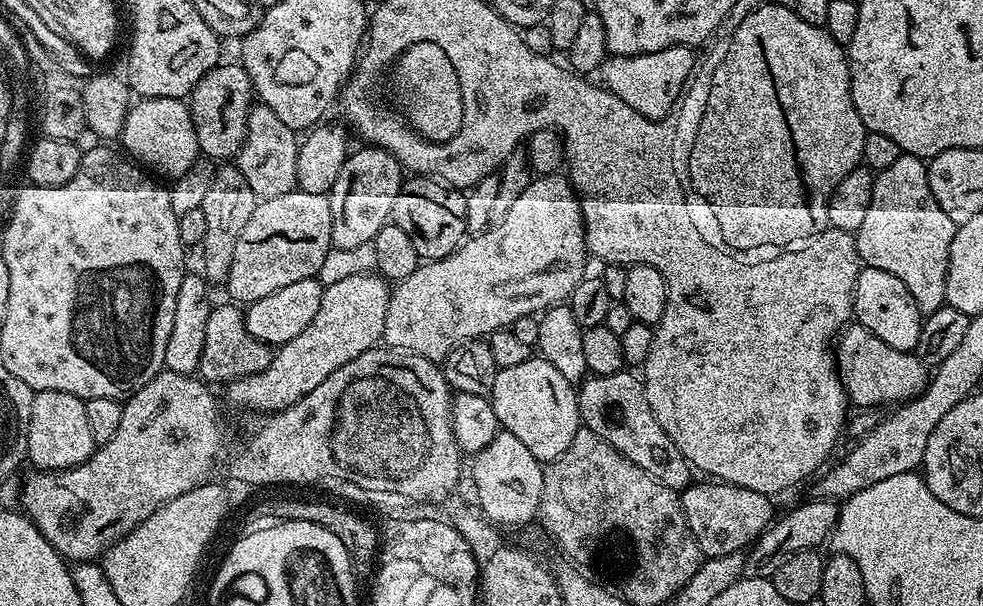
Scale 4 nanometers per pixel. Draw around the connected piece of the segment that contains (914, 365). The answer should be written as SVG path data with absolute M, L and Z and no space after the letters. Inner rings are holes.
M855 322L849 323L839 333L834 344L834 355L836 358L836 372L840 375L840 381L844 384L844 392L847 394L849 401L855 407L857 404L860 407L857 409L860 410L876 410L872 408L880 408L883 404L899 406L907 401L915 400L928 386L929 369L918 359L915 351L899 352L894 350L890 346L886 346L886 342L882 342L882 338L870 334L870 330L866 330Z

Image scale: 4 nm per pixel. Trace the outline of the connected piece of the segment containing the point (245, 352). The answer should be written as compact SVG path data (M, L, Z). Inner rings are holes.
M217 303L210 318L206 318L206 343L202 345L202 358L198 369L199 379L209 385L227 386L233 380L241 380L250 374L258 374L270 366L273 345L263 344L250 330L246 330L244 312L235 303Z

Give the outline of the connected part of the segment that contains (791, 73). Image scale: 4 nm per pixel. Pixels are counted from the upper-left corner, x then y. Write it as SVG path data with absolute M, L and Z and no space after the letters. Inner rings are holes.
M766 2L758 10L754 10L747 18L742 22L742 26L738 26L738 30L734 30L734 34L728 41L728 49L726 54L722 58L722 62L718 66L718 70L714 70L712 75L712 85L710 86L710 98L706 98L706 110L702 114L702 122L698 126L698 134L694 138L694 146L690 150L690 158L688 159L688 178L693 188L696 190L697 197L703 200L707 211L712 213L712 219L715 227L720 227L719 239L723 241L729 249L737 250L741 248L742 251L748 252L751 248L772 248L768 250L784 250L789 246L799 245L801 242L807 242L814 236L819 236L822 232L827 232L830 225L828 222L828 198L834 189L838 186L840 179L846 174L850 174L856 168L861 167L864 158L864 137L866 135L866 129L862 118L858 114L858 110L854 106L852 101L852 75L848 69L848 57L845 49L841 46L836 39L828 32L825 32L823 28L818 26L810 26L810 22L802 22L802 18L798 18L798 14L791 7L788 8L784 4L772 4L772 2Z

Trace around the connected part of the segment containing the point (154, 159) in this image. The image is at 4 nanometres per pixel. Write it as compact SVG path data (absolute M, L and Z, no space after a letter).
M145 97L135 101L124 119L120 140L124 142L133 159L153 173L158 172L171 179L184 174L200 154L192 115L183 99Z

